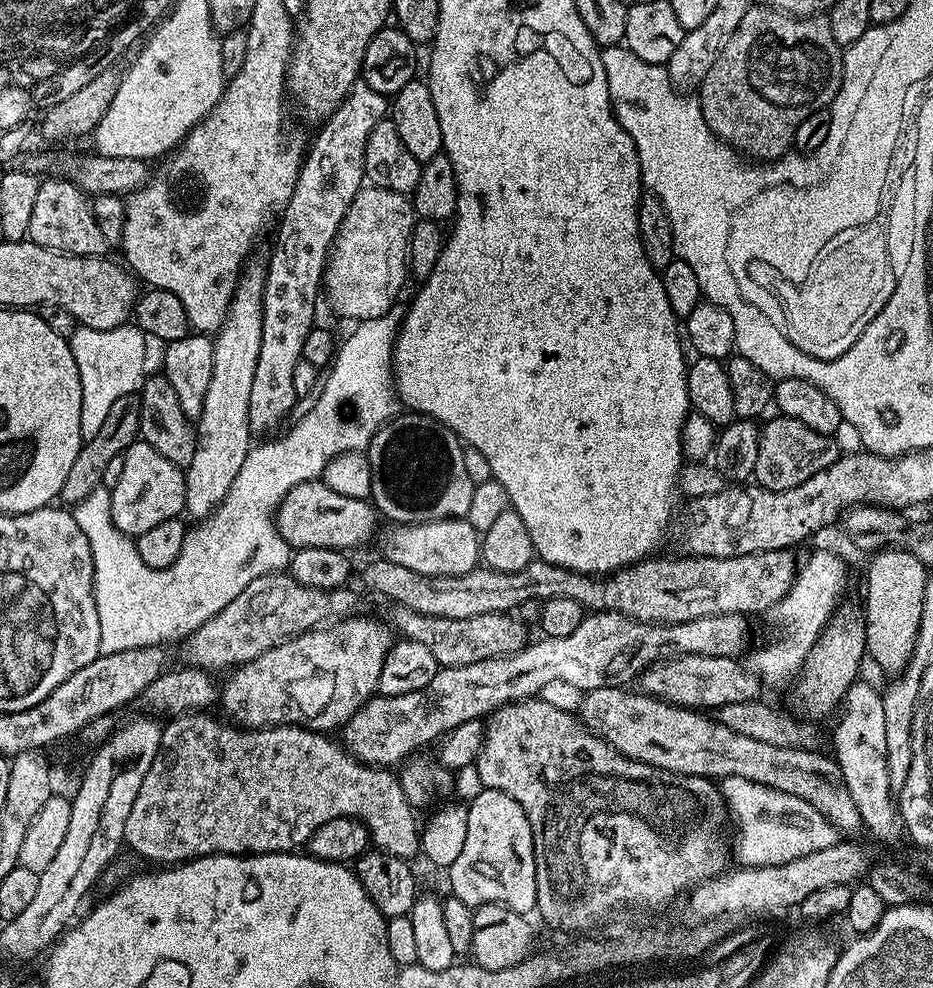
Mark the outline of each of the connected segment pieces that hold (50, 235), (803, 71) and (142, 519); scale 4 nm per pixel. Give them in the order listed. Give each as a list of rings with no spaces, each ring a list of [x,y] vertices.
[[[41,179],[27,239],[66,256],[104,256],[110,248],[94,222],[90,196],[67,179]]]
[[[749,6],[738,30],[730,34],[730,42],[722,46],[722,54],[714,62],[710,74],[700,84],[698,99],[706,118],[706,126],[717,140],[756,162],[771,162],[789,155],[798,126],[810,114],[825,111],[838,94],[844,73],[842,46],[830,30],[827,15],[790,16],[767,6]]]
[[[142,438],[129,446],[123,457],[122,474],[110,489],[112,525],[122,534],[135,538],[146,534],[146,530],[151,530],[162,522],[177,519],[185,511],[185,469],[162,458],[162,454],[158,454],[158,450],[154,450],[154,446],[150,446]]]

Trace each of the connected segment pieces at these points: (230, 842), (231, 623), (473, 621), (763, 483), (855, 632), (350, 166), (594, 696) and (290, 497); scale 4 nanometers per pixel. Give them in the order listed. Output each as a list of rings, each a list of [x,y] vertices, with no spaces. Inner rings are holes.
[[[189,714],[169,719],[163,725],[160,734],[158,754],[154,754],[154,763],[146,773],[146,779],[142,781],[138,789],[138,798],[134,798],[134,806],[126,818],[126,830],[124,831],[124,844],[132,847],[140,856],[153,860],[156,866],[175,866],[186,860],[195,860],[198,856],[211,856],[213,854],[263,854],[265,852],[292,852],[300,850],[307,845],[308,839],[330,818],[342,818],[349,816],[360,820],[368,828],[369,841],[379,851],[386,854],[394,854],[398,858],[411,861],[412,856],[421,855],[421,829],[416,828],[416,816],[413,806],[406,802],[406,796],[402,794],[400,779],[395,771],[378,768],[370,764],[364,764],[357,760],[339,739],[331,740],[331,735],[323,732],[314,732],[310,728],[300,728],[296,724],[280,724],[276,728],[242,728],[223,719],[215,720],[212,714]]]
[[[287,571],[271,572],[262,578],[254,578],[230,606],[214,614],[198,630],[183,641],[183,663],[190,668],[202,668],[206,672],[219,673],[219,668],[235,669],[258,658],[266,650],[282,642],[301,636],[314,628],[345,619],[357,611],[356,596],[351,587],[318,590],[302,586]]]
[[[400,608],[393,614],[390,624],[403,639],[426,646],[426,650],[434,654],[437,665],[445,668],[466,666],[470,662],[482,662],[495,656],[508,656],[512,652],[519,652],[530,640],[529,629],[515,615],[506,612],[478,614],[474,618],[434,618],[430,614]]]
[[[773,415],[768,425],[760,428],[758,442],[758,466],[754,477],[755,483],[766,490],[790,490],[794,486],[802,486],[806,478],[814,478],[826,466],[830,466],[842,455],[842,449],[833,437],[818,434],[818,430],[810,430],[810,426],[802,426],[802,422],[794,422],[794,418]]]
[[[861,619],[830,620],[811,648],[810,654],[804,659],[798,677],[791,685],[791,711],[814,722],[832,710],[834,712],[843,703],[849,687],[857,681],[858,670],[861,662],[865,661],[866,653],[865,626]]]
[[[358,82],[346,94],[344,101],[330,114],[328,119],[319,125],[320,133],[312,140],[302,156],[300,173],[294,182],[294,190],[279,213],[280,229],[276,232],[276,245],[272,248],[272,257],[266,260],[268,273],[262,298],[262,348],[258,350],[258,366],[254,369],[254,383],[250,390],[250,426],[253,433],[260,434],[267,428],[276,428],[289,415],[293,415],[297,397],[294,394],[294,366],[301,360],[302,342],[306,342],[306,334],[314,327],[312,320],[316,316],[316,295],[322,292],[324,265],[328,263],[328,253],[332,250],[332,242],[340,229],[346,210],[350,210],[350,202],[365,187],[364,158],[366,156],[366,138],[389,115],[390,100],[383,96],[374,86]]]
[[[627,687],[599,688],[593,692],[586,692],[578,713],[580,723],[589,732],[602,738],[614,750],[629,756],[631,760],[683,776],[707,776],[713,782],[723,782],[728,776],[751,780],[753,785],[779,792],[795,801],[805,799],[822,814],[823,818],[836,827],[837,833],[856,834],[852,832],[861,831],[858,806],[854,806],[854,798],[846,786],[846,778],[842,778],[842,770],[831,755],[823,756],[823,751],[809,748],[769,746],[768,743],[758,742],[755,738],[734,734],[734,730],[722,726],[719,720],[703,711],[667,704],[665,700],[655,700],[652,696],[645,696],[639,690],[628,691],[632,690]]]
[[[323,479],[302,482],[294,486],[282,498],[280,507],[274,513],[276,529],[282,534],[289,548],[338,548],[353,550],[359,544],[364,544],[372,536],[376,528],[378,513],[368,500],[345,498],[330,490]]]

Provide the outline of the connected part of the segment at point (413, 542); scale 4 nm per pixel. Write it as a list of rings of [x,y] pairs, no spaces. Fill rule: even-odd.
[[[467,518],[435,520],[429,524],[402,524],[391,529],[387,559],[427,576],[461,576],[481,563],[481,537]]]

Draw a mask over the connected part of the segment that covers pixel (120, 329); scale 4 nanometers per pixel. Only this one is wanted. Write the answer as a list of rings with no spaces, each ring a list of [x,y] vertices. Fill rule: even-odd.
[[[129,322],[119,324],[114,330],[77,326],[72,332],[70,343],[74,362],[78,362],[77,377],[82,378],[82,438],[84,441],[92,440],[114,402],[118,402],[118,398],[139,393],[146,379],[144,359],[148,356],[149,341],[135,323]]]

